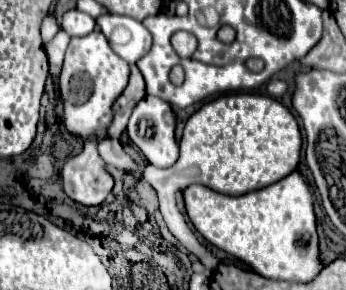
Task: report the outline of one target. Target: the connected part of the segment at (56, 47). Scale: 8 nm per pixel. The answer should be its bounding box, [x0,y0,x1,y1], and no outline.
[46,30,70,66]

